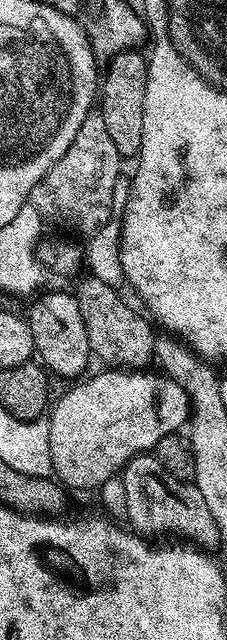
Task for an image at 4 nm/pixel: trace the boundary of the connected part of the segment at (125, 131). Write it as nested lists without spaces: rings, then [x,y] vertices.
[[[129,50],[119,52],[107,61],[108,69],[103,69],[102,79],[98,84],[98,111],[102,122],[106,122],[106,131],[109,132],[114,146],[121,158],[139,157],[142,146],[142,114],[146,106],[146,82],[148,81],[148,57],[143,51]]]

